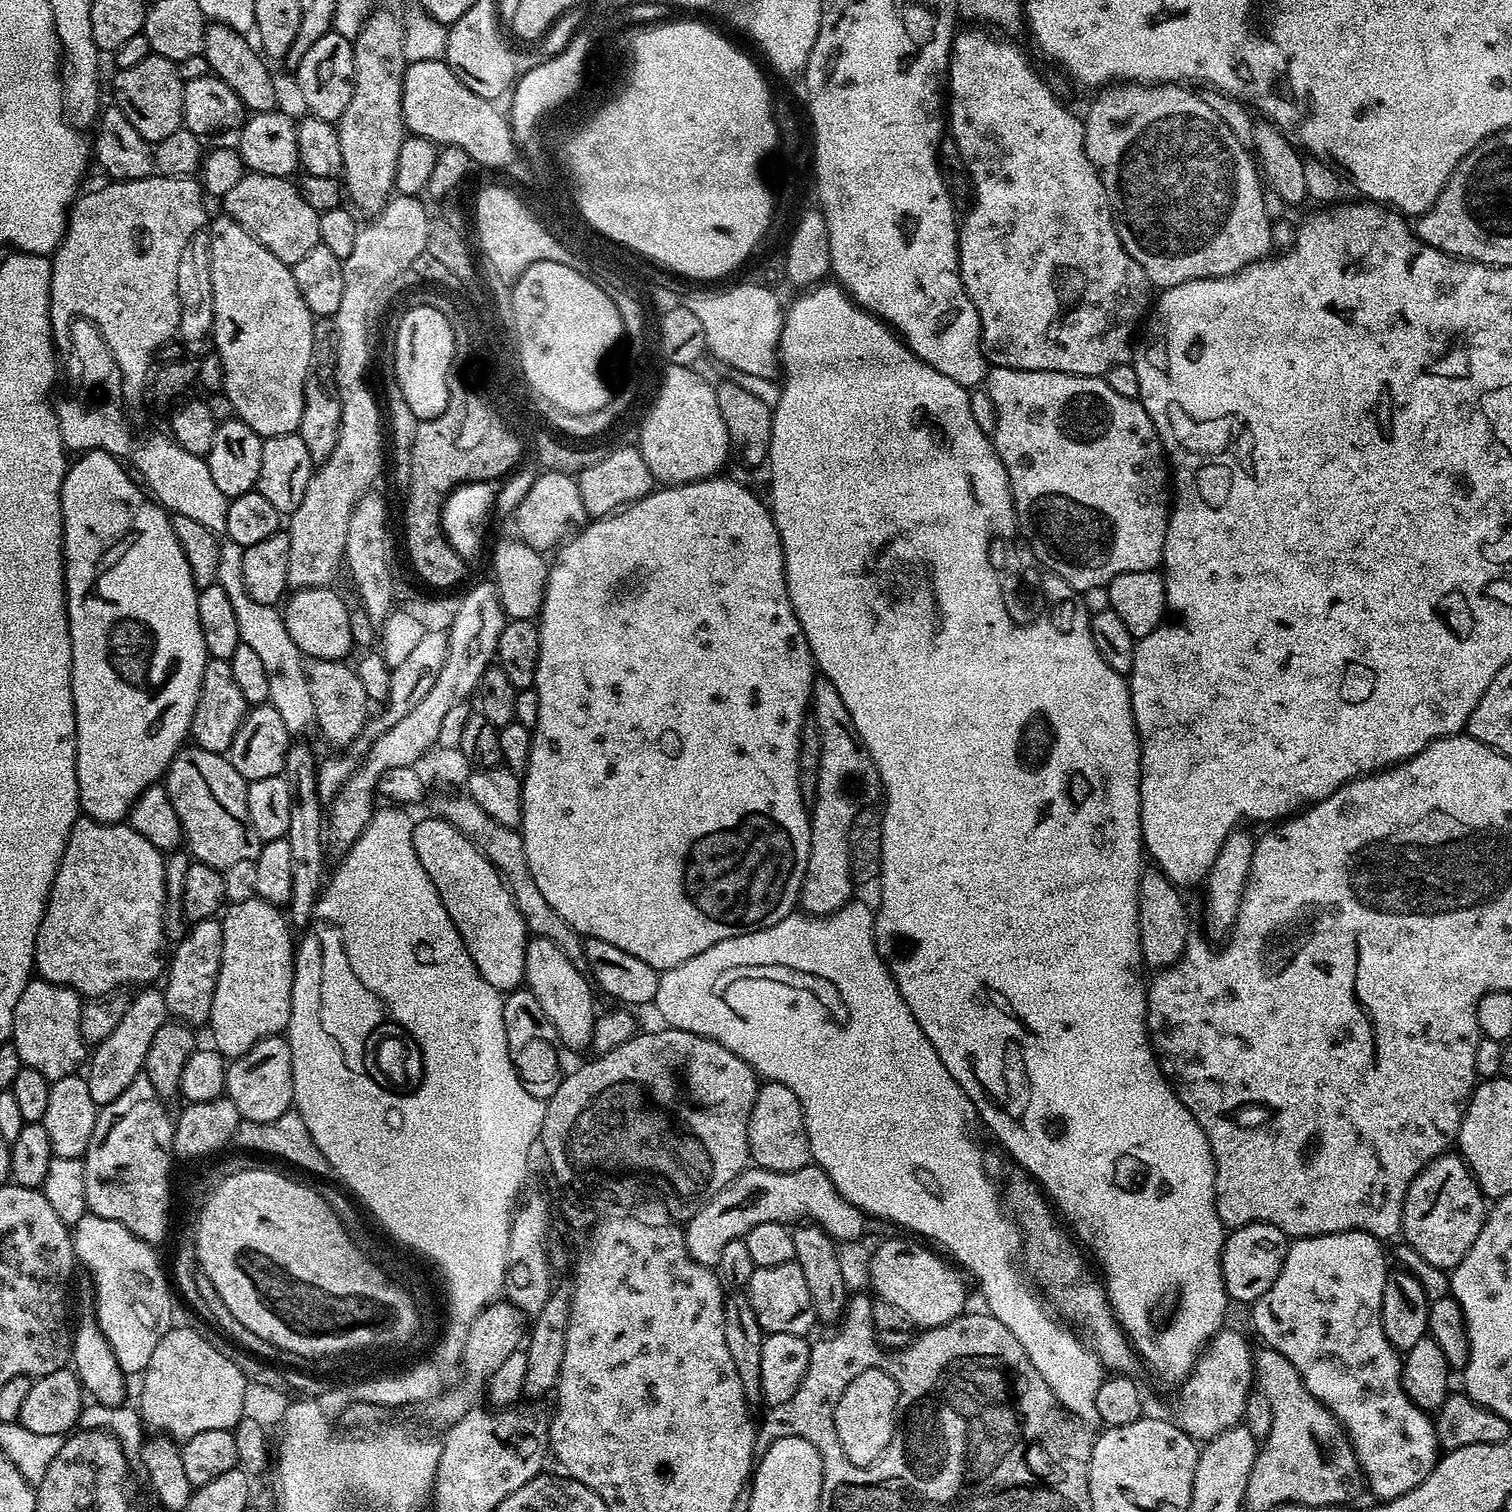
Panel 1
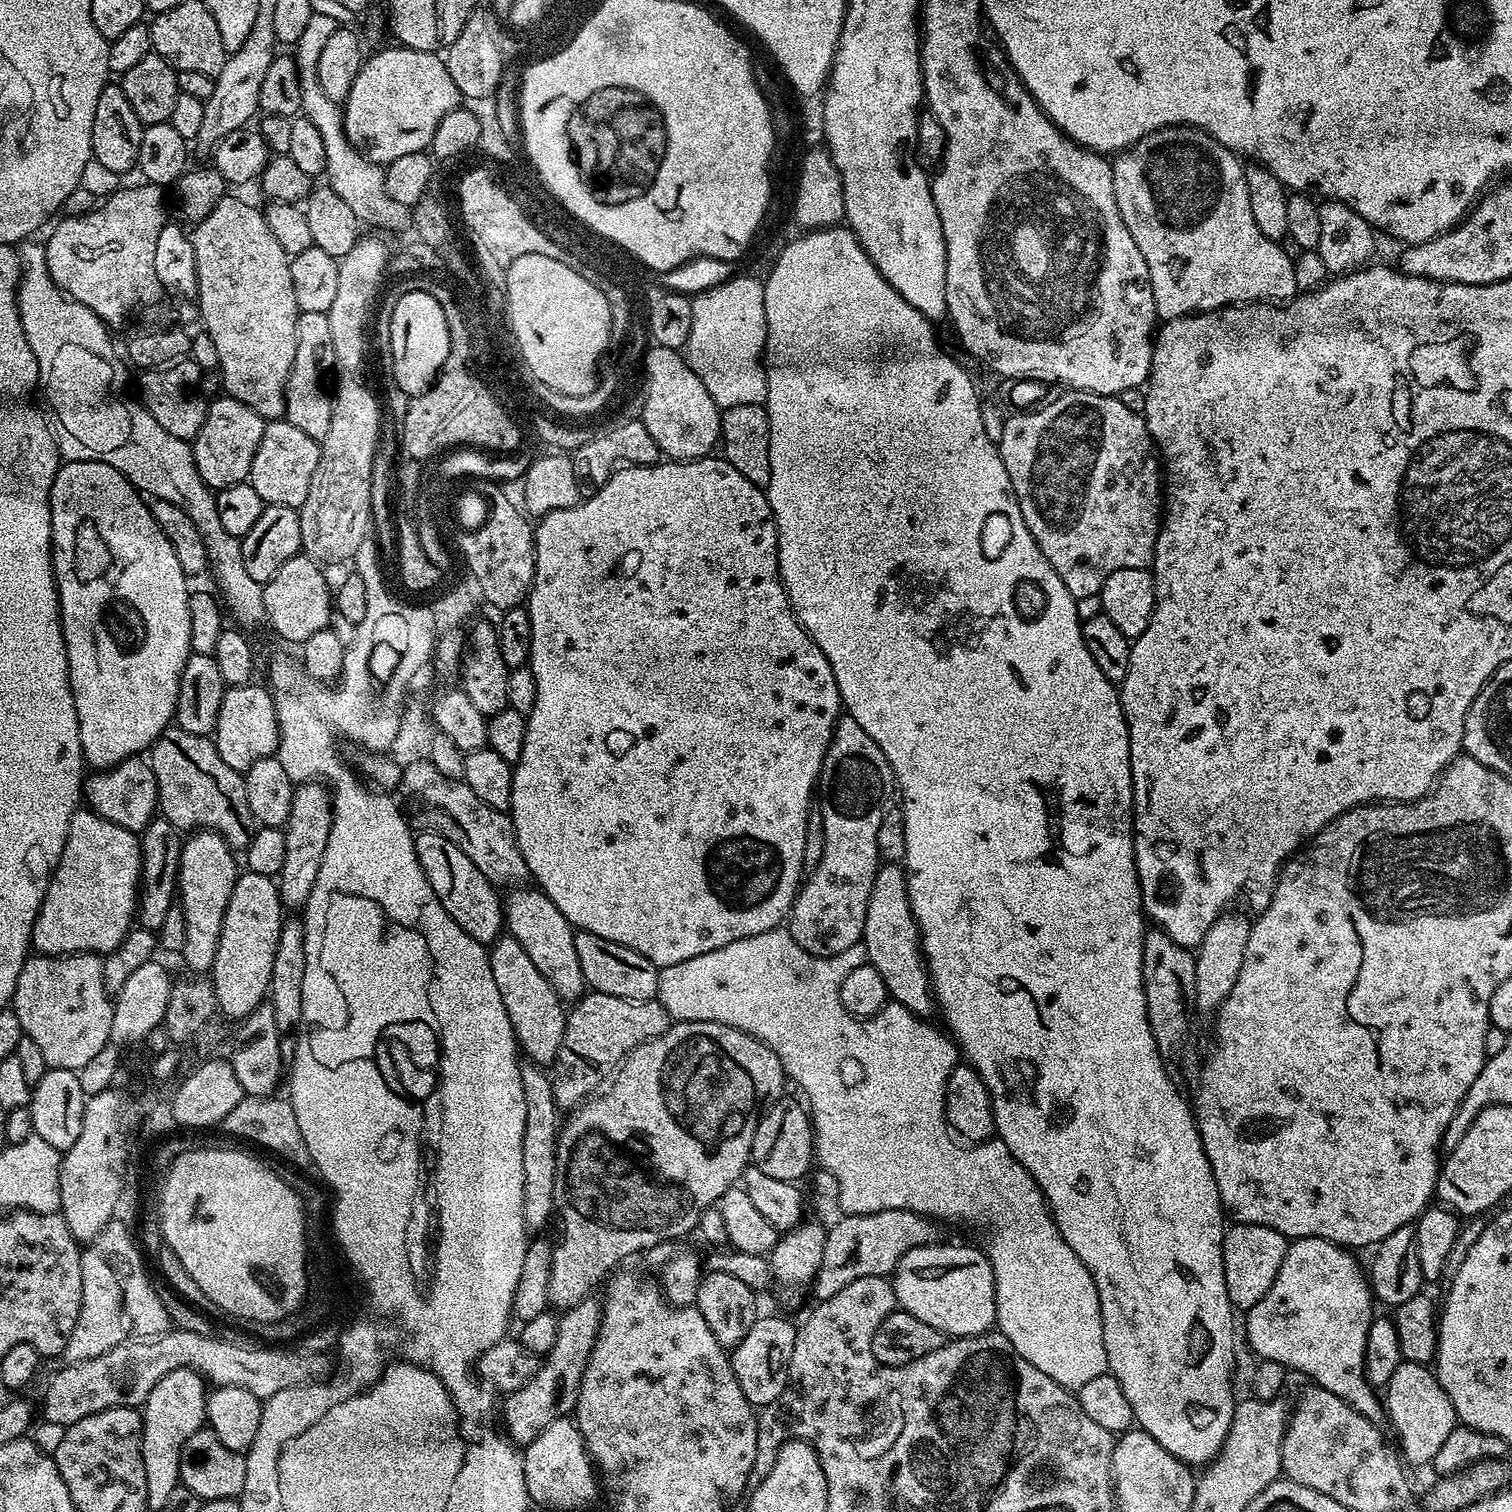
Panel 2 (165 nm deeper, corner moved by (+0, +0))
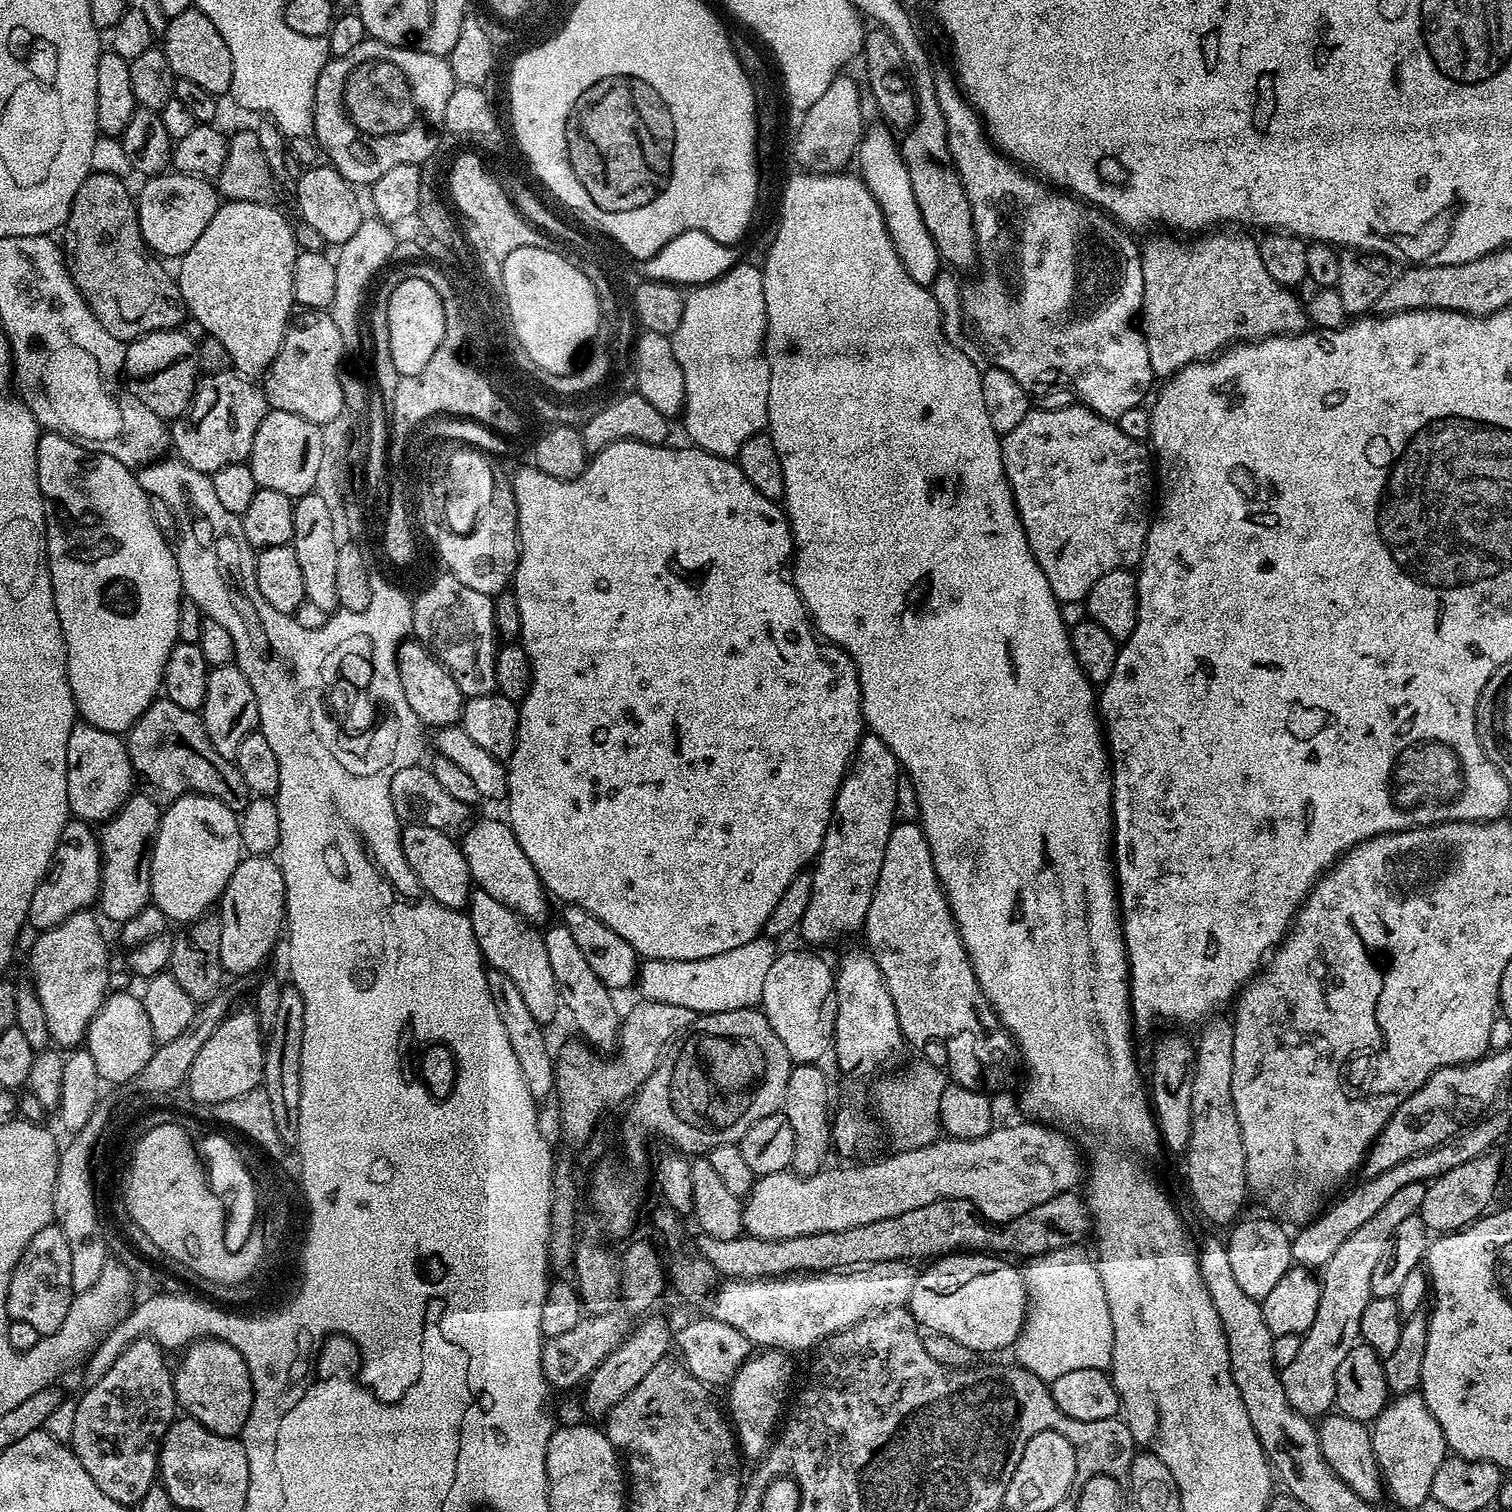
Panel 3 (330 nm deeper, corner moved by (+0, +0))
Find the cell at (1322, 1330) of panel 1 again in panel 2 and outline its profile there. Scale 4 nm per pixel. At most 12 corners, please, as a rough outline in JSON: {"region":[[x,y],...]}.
{"region":[[1292,1240],[1247,1309],[1259,1359],[1376,1422],[1374,1297],[1349,1249]]}

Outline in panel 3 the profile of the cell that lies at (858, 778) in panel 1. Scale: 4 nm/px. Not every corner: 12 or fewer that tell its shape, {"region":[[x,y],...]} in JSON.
{"region":[[861,736],[798,929],[863,929],[896,815],[900,763]]}

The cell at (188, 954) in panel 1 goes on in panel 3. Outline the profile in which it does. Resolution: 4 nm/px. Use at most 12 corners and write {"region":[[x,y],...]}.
{"region":[[187,792],[161,811],[151,903],[187,926],[242,859],[240,821]]}

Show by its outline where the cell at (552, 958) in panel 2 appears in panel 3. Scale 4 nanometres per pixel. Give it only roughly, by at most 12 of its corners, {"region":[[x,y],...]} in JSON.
{"region":[[503,819],[469,823],[475,887],[543,925],[550,896]]}

